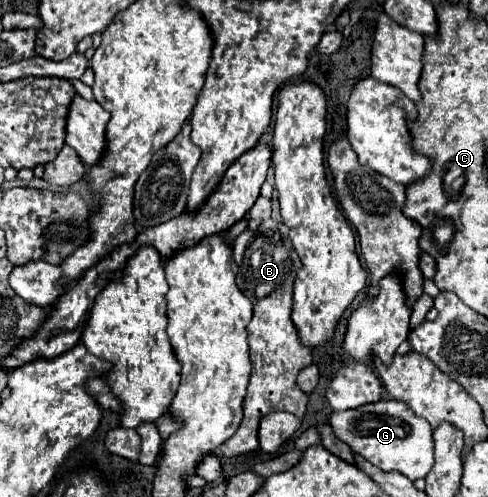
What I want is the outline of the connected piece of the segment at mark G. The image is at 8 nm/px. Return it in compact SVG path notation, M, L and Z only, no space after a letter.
M379 400L351 408L347 412L331 412L329 426L333 434L343 440L355 454L363 456L383 472L399 472L409 480L425 478L433 466L433 440L431 426L417 416L409 406L399 400Z

